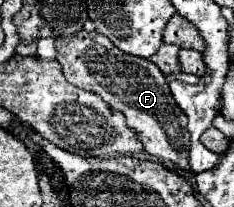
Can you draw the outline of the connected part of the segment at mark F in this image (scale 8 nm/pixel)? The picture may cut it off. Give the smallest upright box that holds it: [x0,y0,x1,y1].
[56,31,190,171]

